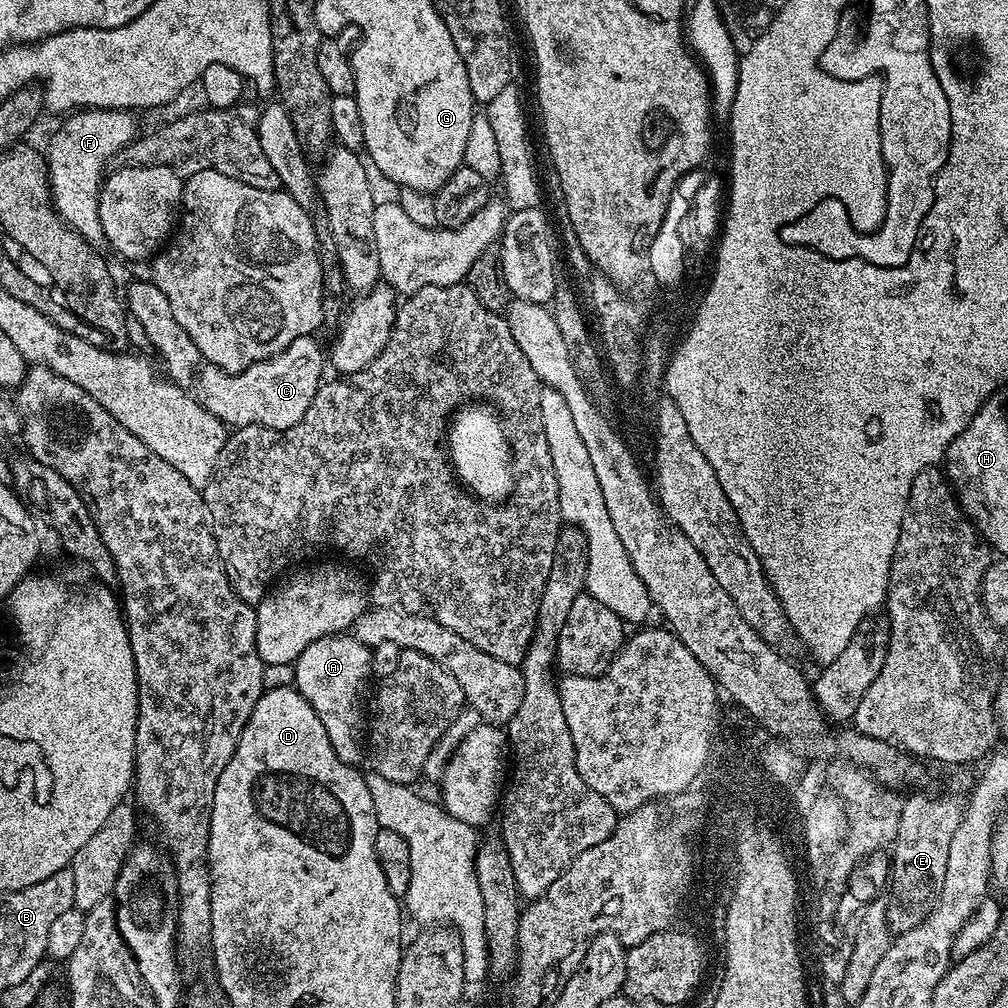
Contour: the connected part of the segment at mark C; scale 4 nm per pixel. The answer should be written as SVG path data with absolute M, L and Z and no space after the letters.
M133 279L132 285L128 288L128 300L126 296L127 315L133 316L140 325L146 330L146 336L151 344L151 351L156 351L160 355L160 360L164 363L167 379L171 383L177 384L181 390L192 396L210 414L214 414L218 419L233 429L245 428L251 424L257 424L259 428L289 428L294 426L310 410L310 402L314 402L314 394L320 389L324 368L326 364L326 352L320 349L320 344L316 341L315 335L299 336L286 346L277 356L271 356L268 360L263 360L257 364L252 364L246 370L237 372L223 372L218 366L209 364L205 361L204 355L194 346L190 334L178 326L174 318L174 310L170 310L170 302L166 302L166 294L158 290L158 286L152 283L151 279Z

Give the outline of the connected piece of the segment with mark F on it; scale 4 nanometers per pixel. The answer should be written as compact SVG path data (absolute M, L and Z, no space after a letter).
M129 109L77 111L66 118L68 120L53 134L46 147L52 205L61 220L95 248L107 243L100 214L100 186L113 155L135 140L139 133L135 116Z

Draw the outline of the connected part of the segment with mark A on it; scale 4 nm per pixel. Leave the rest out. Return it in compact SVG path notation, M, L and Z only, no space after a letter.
M352 634L323 636L302 650L300 657L294 661L294 667L294 687L318 714L330 738L330 746L334 746L334 754L344 764L359 765L360 755L363 757L366 752L366 744L362 739L366 732L364 687L368 680L373 679L372 649L358 642Z

